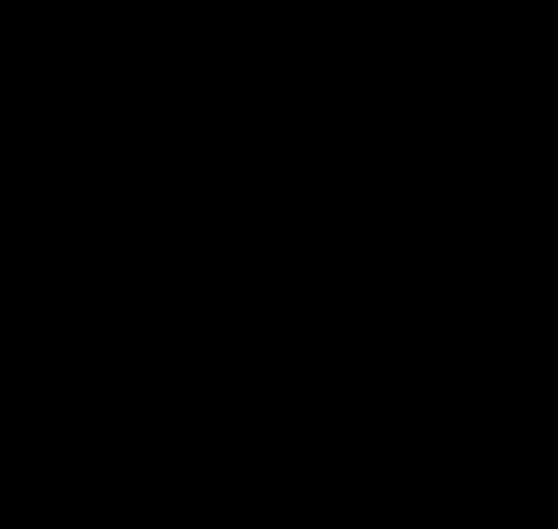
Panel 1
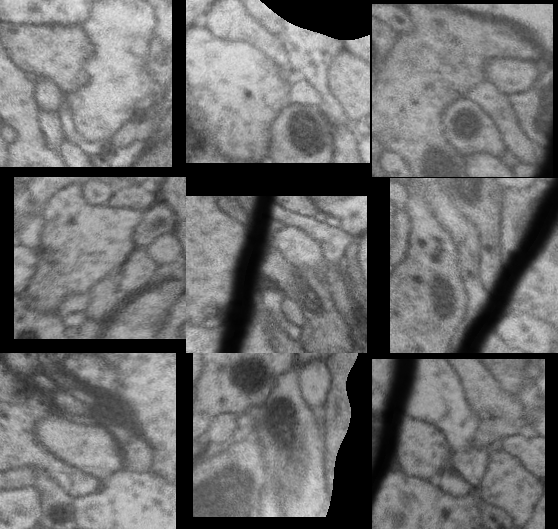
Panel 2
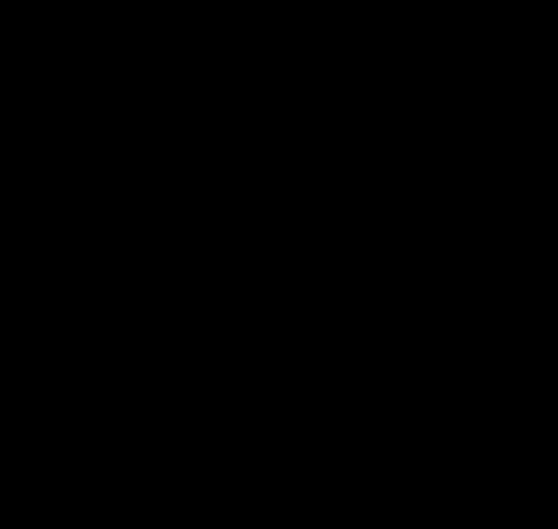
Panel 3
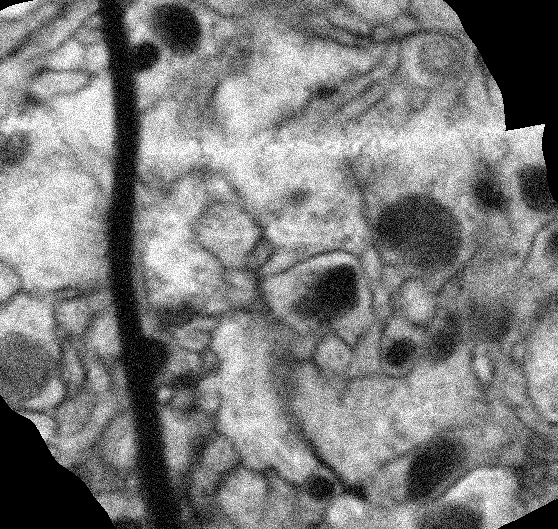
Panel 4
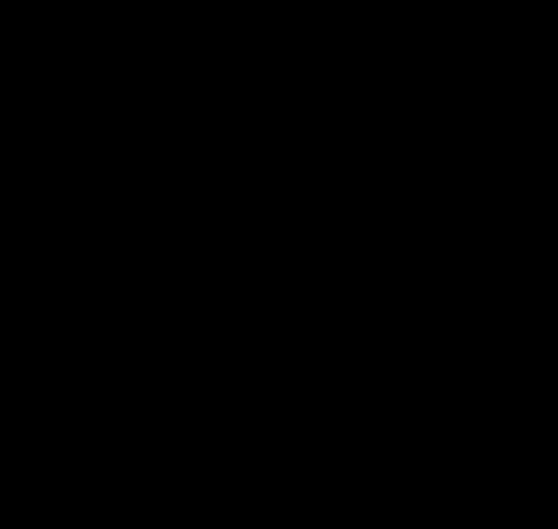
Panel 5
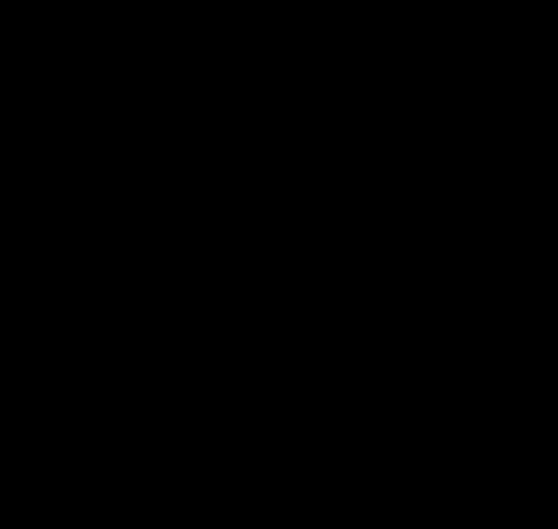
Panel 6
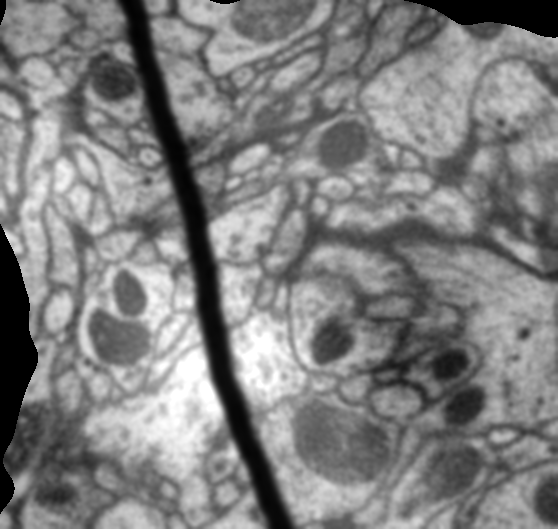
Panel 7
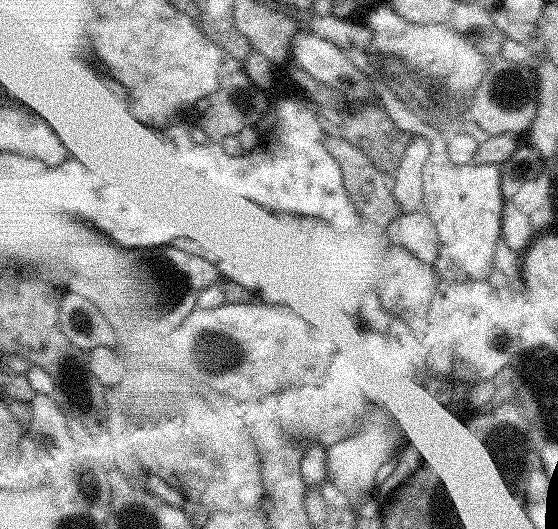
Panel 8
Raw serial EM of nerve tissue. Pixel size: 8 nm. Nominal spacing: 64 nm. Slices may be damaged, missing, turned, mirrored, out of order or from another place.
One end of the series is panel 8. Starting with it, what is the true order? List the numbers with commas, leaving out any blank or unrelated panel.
8, 2, 4, 7

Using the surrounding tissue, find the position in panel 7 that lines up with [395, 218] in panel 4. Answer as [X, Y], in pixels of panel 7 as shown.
[310, 428]

